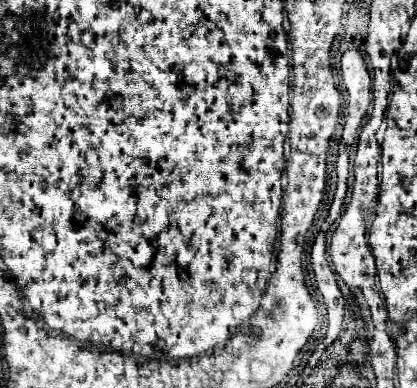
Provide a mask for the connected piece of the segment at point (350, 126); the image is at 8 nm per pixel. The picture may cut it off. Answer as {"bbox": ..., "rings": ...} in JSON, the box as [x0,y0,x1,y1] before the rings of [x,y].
{"bbox":[342,48,370,146],"rings":[[[350,48],[342,56],[342,78],[348,90],[348,116],[344,124],[342,142],[348,146],[354,142],[358,128],[362,126],[368,108],[370,108],[370,74],[364,62],[364,56],[358,48]]]}

